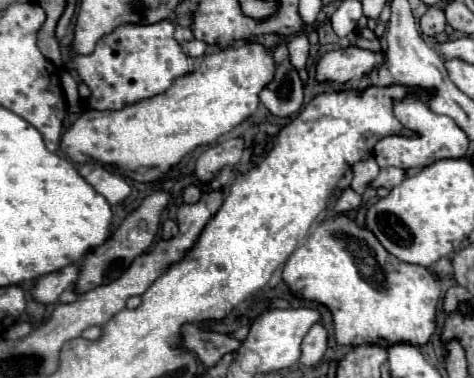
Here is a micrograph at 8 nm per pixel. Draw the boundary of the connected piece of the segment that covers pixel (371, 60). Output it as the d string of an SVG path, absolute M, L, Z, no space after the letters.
M358 46L326 52L316 64L316 82L358 82L362 74L382 66L382 52L368 52Z

